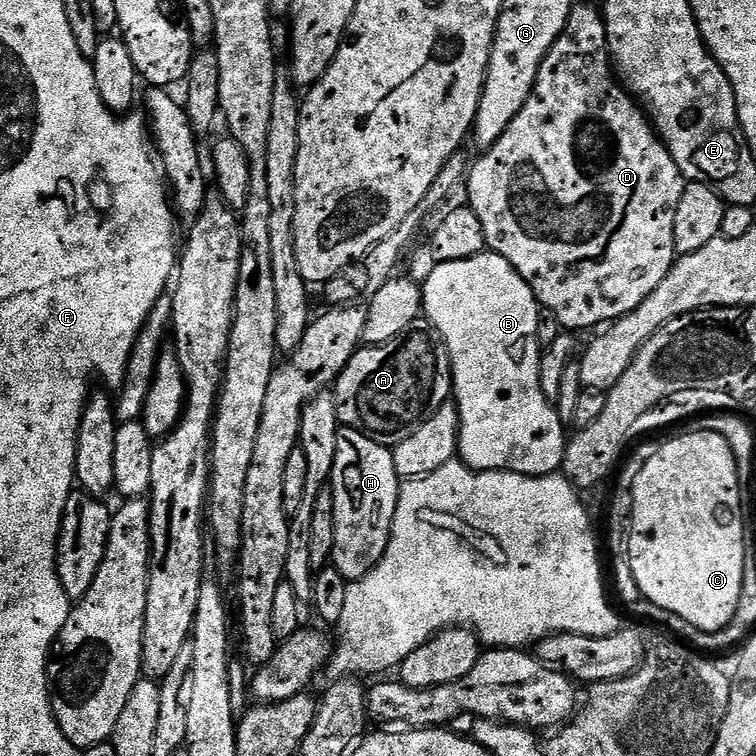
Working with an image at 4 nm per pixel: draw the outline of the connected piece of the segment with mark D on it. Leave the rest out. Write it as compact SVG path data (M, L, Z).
M577 3L573 7L571 14L568 15L566 26L562 30L562 34L554 42L554 46L546 54L546 58L542 62L542 66L538 70L538 78L536 85L532 88L532 93L528 95L528 100L522 106L522 110L517 114L508 129L502 134L502 138L497 144L493 144L491 148L483 153L484 157L480 161L471 165L470 171L466 177L466 189L468 188L467 203L474 210L474 214L478 214L478 222L482 222L482 230L484 231L485 245L491 251L497 252L502 258L506 258L506 262L510 262L510 266L514 266L514 270L518 270L518 274L530 286L530 290L536 295L536 301L540 303L541 308L549 308L554 310L554 314L558 318L561 329L576 330L572 328L596 328L607 326L617 320L621 320L626 314L630 314L634 309L647 298L652 291L658 286L658 282L662 282L662 278L666 278L666 274L671 270L673 264L678 259L676 243L674 242L674 214L678 214L678 202L684 193L684 185L686 183L684 175L681 174L680 168L674 162L674 158L668 152L668 147L664 145L663 140L656 135L655 128L652 127L647 115L642 111L641 105L622 87L619 79L614 75L612 67L612 58L608 54L608 35L606 34L606 22L604 21L604 13L599 7L591 8L588 4Z

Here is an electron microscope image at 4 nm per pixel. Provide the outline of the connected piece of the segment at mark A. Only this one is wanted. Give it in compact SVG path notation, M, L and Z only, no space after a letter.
M421 318L406 326L402 334L390 338L390 342L357 348L335 382L334 395L337 418L343 427L358 430L366 434L366 438L385 446L402 442L402 438L410 438L410 434L414 434L414 430L418 430L418 426L422 426L430 414L449 403L453 395L452 363L442 334L427 318Z

